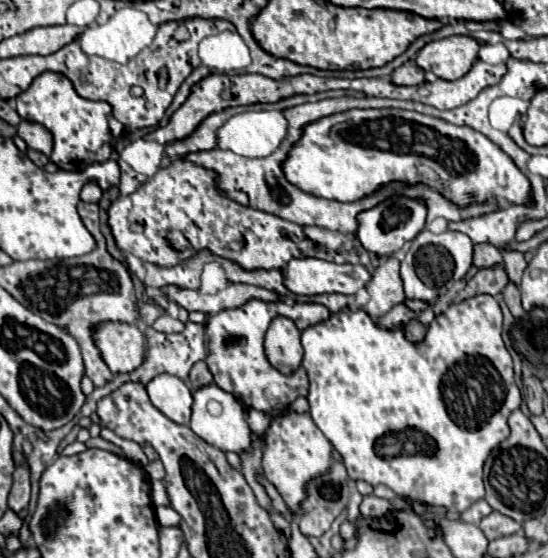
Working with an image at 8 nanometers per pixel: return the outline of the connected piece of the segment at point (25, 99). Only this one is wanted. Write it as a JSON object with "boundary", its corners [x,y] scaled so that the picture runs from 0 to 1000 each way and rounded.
{"boundary":[[[84,127],[69,134],[58,152],[29,174],[33,206],[47,217],[80,224],[99,249],[99,267],[91,289],[117,306],[142,306],[168,292],[190,292],[204,281],[204,242],[197,228],[197,210],[204,192],[190,181],[164,181],[139,167],[131,145],[109,131]]]}

